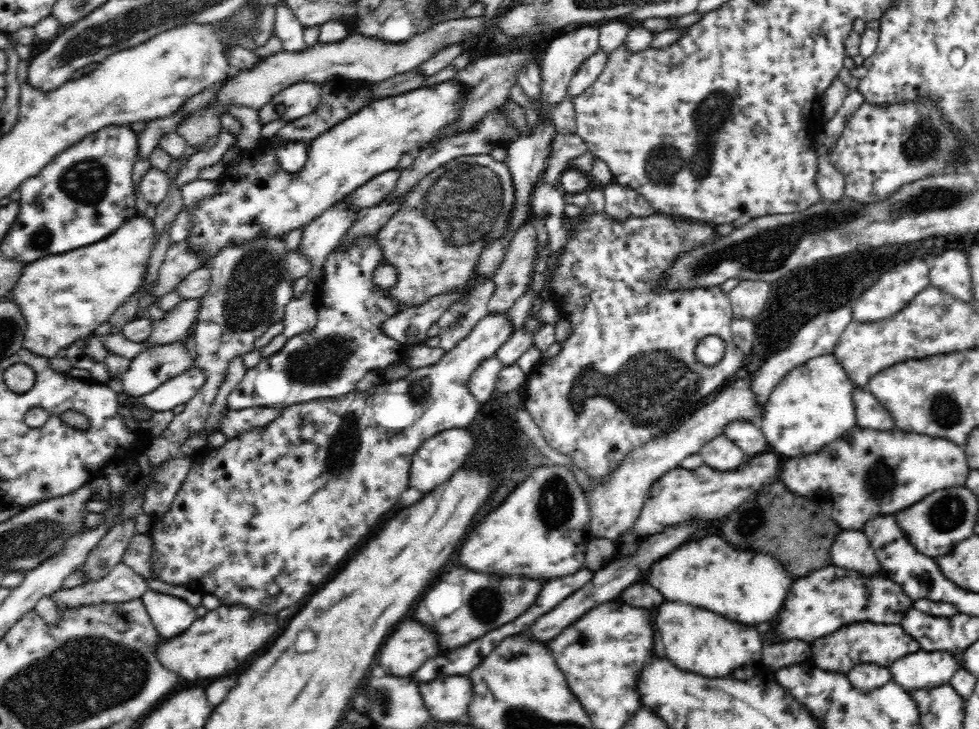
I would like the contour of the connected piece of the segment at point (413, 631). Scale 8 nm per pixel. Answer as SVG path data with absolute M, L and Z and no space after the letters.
M408 620L380 648L378 662L395 677L412 677L422 665L438 654L436 634L418 621Z

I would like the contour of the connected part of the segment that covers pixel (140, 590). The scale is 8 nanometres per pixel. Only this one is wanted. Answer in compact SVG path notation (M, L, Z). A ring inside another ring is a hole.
M118 563L104 578L60 589L48 594L56 613L63 615L68 609L100 603L125 603L140 599L149 586L144 577L126 563Z

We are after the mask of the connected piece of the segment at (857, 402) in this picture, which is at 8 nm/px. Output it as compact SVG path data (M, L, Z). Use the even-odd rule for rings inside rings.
M856 387L853 391L856 423L872 430L896 430L891 415L869 391Z

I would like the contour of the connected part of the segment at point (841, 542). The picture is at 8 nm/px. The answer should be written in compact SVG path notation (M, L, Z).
M843 530L831 546L831 564L860 575L880 575L881 564L864 531Z

